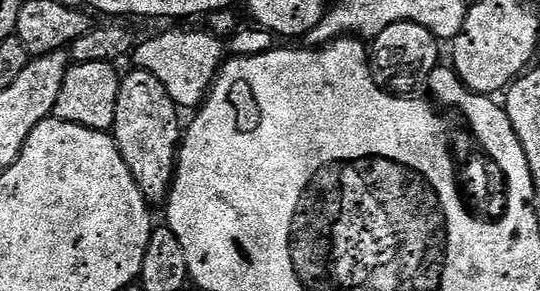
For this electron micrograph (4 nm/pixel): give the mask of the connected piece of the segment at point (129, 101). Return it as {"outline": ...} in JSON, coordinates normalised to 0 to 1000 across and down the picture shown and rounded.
{"outline":[[[252,234],[239,241],[220,271],[217,399],[204,457],[224,522],[224,550],[231,550],[231,577],[239,577],[254,646],[261,646],[261,674],[269,674],[274,711],[300,711],[317,670],[331,505],[343,457],[341,436],[331,436],[335,378],[309,320],[306,292],[280,247]]]}

